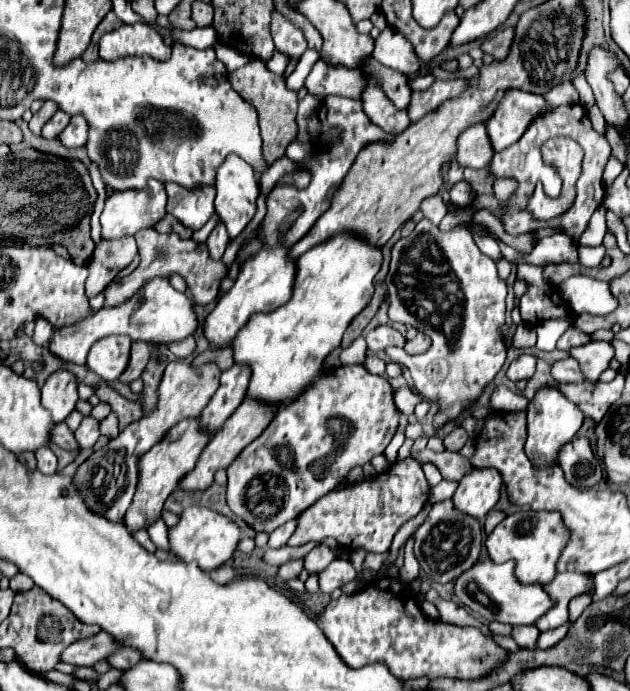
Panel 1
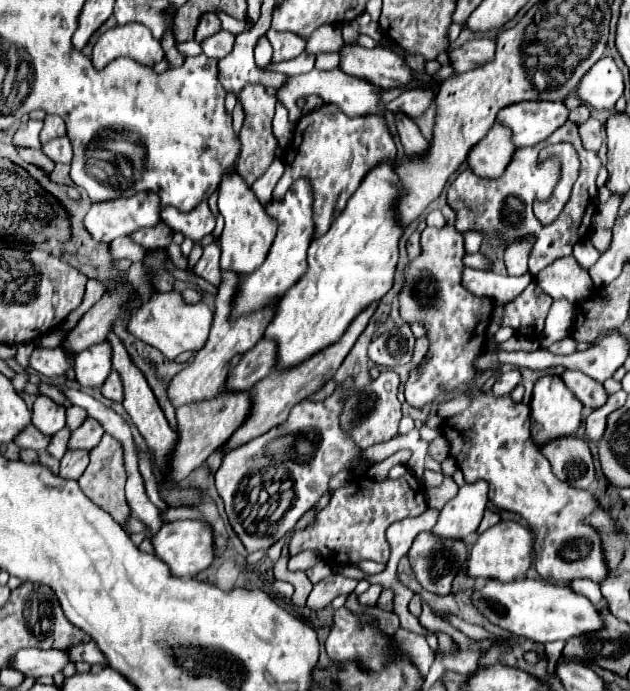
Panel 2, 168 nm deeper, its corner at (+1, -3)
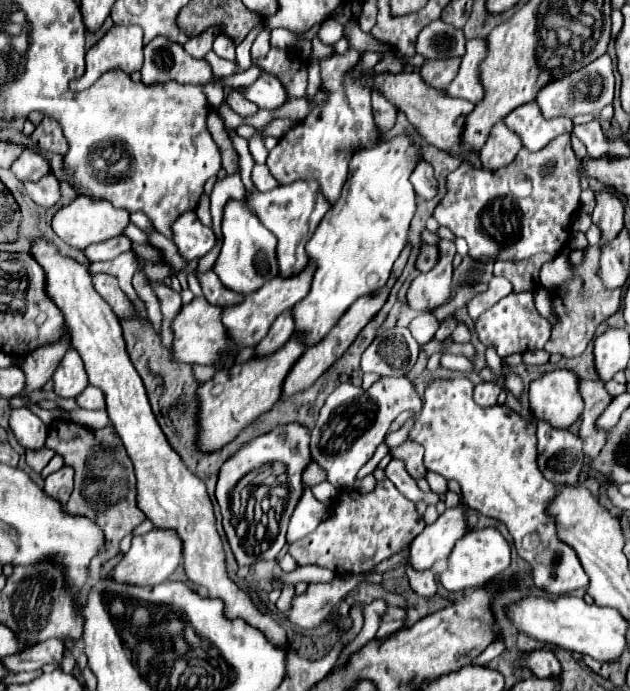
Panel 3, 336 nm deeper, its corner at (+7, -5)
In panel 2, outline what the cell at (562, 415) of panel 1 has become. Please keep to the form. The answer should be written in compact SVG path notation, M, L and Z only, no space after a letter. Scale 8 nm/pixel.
M545 375L537 379L531 399L531 433L535 441L543 445L545 441L555 437L575 435L577 427L581 425L581 411L583 411L583 403L565 387L561 375Z

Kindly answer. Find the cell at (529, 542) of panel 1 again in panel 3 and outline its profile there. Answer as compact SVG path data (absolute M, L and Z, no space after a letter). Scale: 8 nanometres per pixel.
M495 527L473 529L467 531L465 537L453 547L447 569L439 575L439 581L447 591L477 589L499 577L509 565L511 565L511 545L507 543L507 539Z

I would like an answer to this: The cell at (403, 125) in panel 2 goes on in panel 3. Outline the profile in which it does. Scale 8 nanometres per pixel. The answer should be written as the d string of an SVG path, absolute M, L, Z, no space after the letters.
M421 159L421 163L413 169L413 175L411 175L411 183L415 187L415 193L421 195L423 199L431 199L435 195L435 187L437 187L437 181L433 177L433 167Z

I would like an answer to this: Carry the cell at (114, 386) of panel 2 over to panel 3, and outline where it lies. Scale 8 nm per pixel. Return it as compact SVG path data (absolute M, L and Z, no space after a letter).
M89 385L79 397L77 397L79 407L83 409L105 409L105 395L99 387Z

